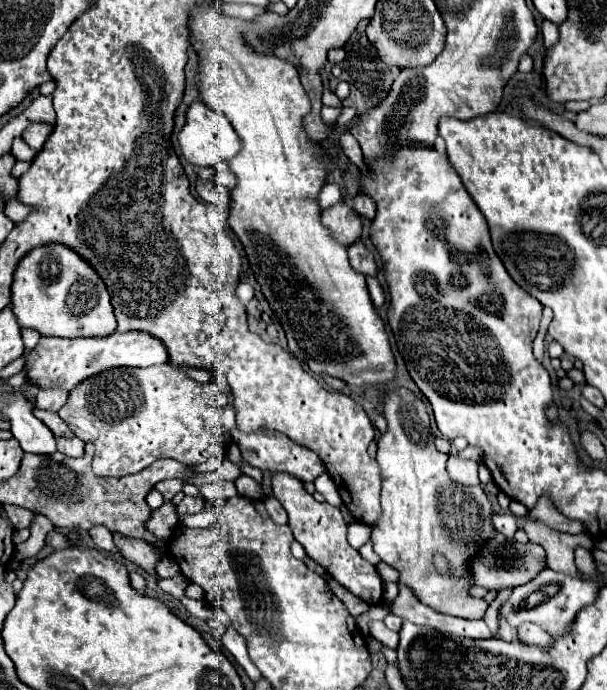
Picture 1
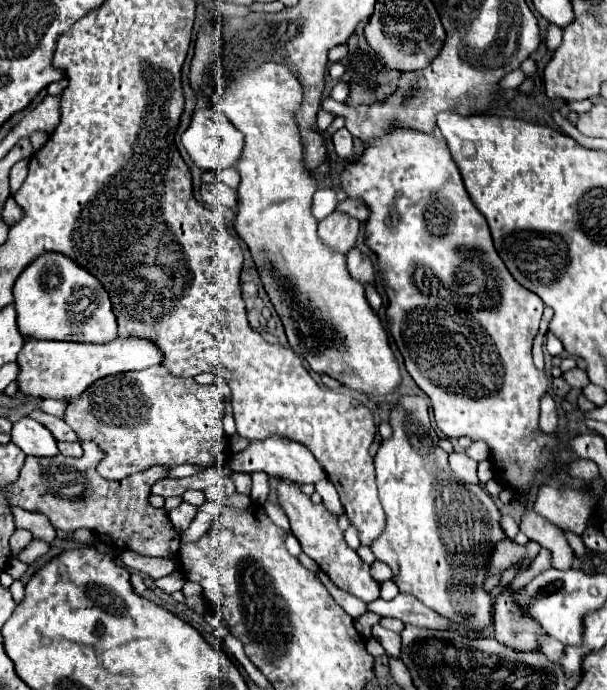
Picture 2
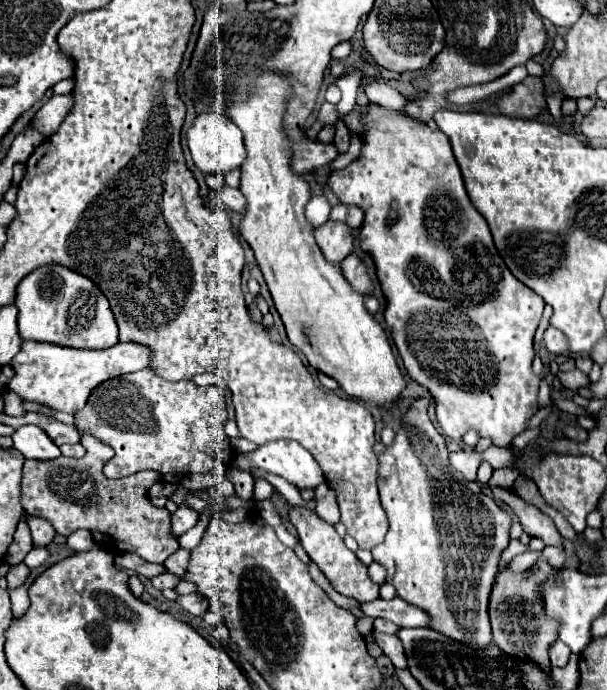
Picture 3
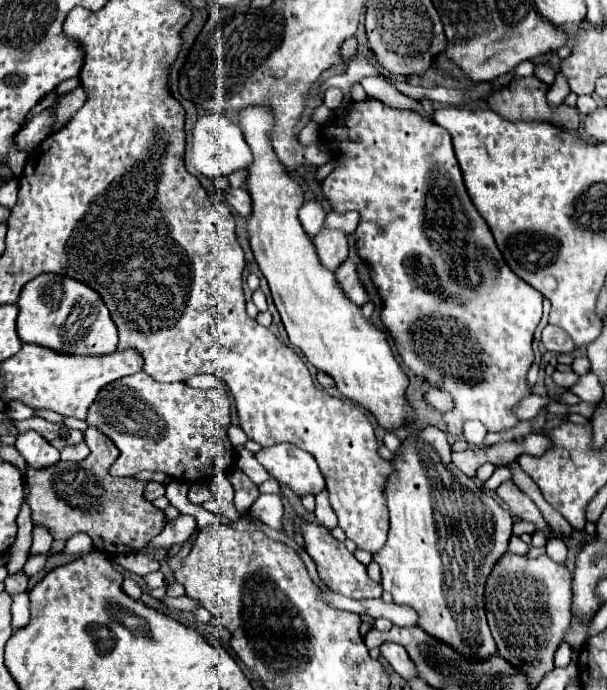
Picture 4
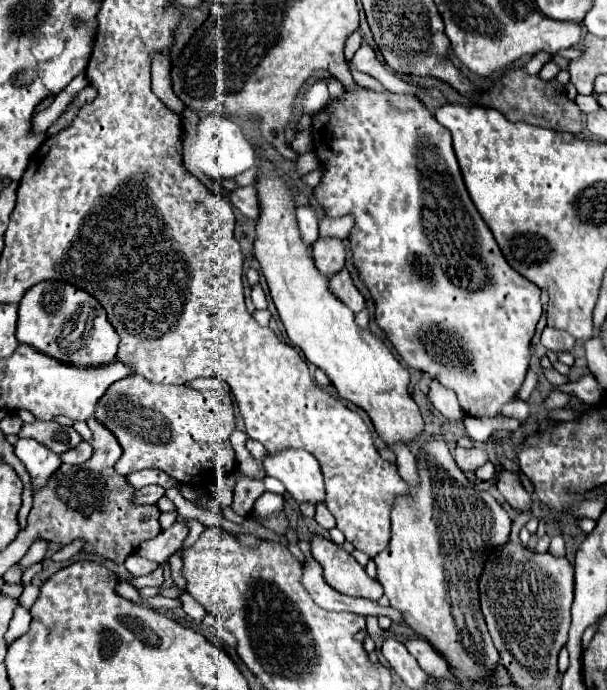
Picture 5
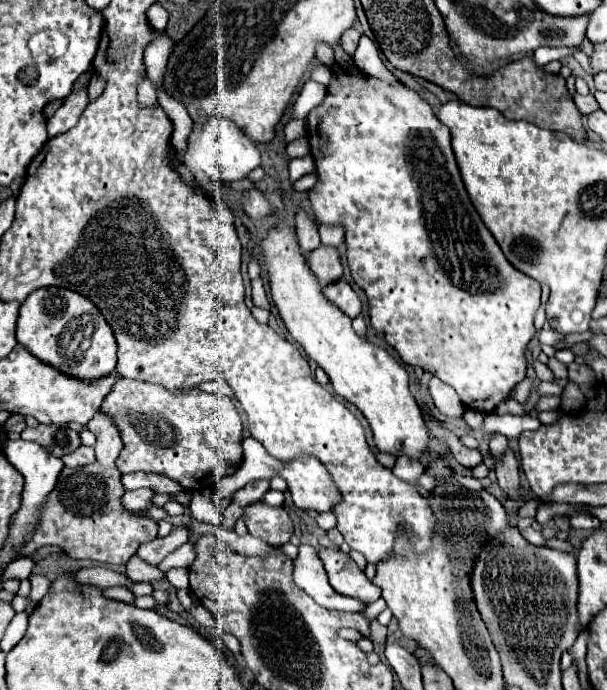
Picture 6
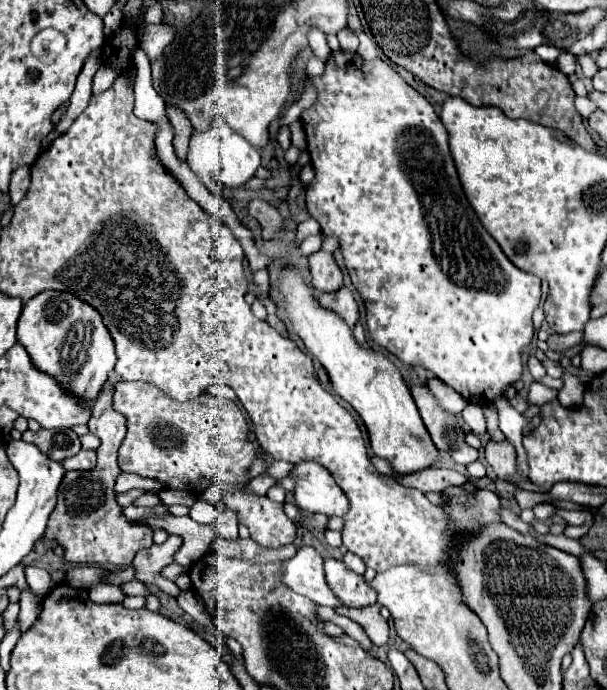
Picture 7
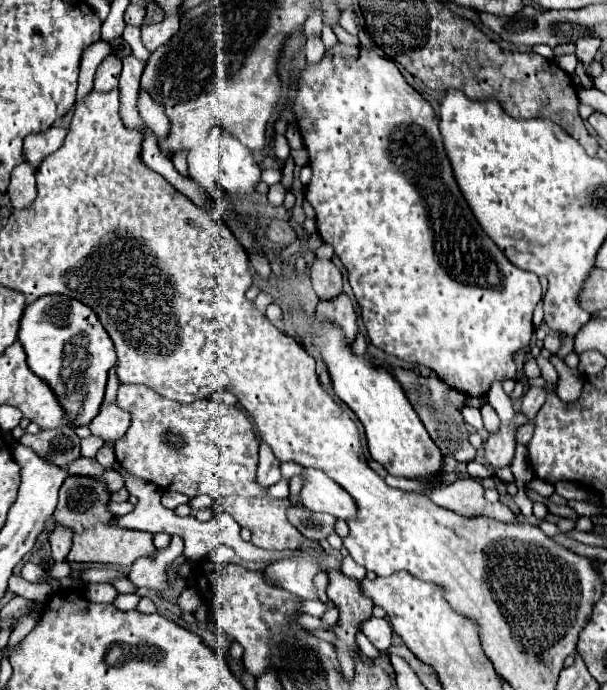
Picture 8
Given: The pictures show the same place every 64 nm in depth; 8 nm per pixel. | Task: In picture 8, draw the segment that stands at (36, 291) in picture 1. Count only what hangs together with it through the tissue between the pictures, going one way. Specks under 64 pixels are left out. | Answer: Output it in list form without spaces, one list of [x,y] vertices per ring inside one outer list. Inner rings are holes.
[[[44,296],[28,304],[18,340],[24,346],[30,370],[54,392],[72,428],[88,426],[100,412],[108,370],[116,364],[114,344],[96,314],[68,296]]]

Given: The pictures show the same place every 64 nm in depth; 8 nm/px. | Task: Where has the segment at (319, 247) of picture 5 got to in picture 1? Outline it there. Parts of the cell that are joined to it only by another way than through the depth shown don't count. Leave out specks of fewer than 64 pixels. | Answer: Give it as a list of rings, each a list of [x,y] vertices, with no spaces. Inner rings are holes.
[[[344,202],[324,210],[322,212],[322,224],[346,248],[350,244],[354,244],[362,234],[362,218],[358,214],[354,214]]]

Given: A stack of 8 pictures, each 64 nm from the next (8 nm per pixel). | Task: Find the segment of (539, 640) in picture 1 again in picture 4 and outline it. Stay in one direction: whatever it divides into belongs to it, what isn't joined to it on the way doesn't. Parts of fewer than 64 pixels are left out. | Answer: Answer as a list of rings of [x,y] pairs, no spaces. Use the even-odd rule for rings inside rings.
[[[562,642],[560,644],[560,648],[556,650],[556,666],[560,666],[560,668],[566,668],[568,664],[570,664],[570,646],[566,644],[566,642]]]

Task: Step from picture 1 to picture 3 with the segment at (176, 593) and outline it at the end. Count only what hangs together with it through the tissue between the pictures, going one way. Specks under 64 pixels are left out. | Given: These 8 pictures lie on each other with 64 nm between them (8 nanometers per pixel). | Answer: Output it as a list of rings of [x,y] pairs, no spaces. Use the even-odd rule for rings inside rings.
[[[164,572],[164,574],[154,576],[150,582],[152,582],[154,588],[158,588],[158,590],[166,590],[166,588],[174,588],[174,586],[180,582],[180,578],[174,576],[174,574],[170,574],[170,572]]]

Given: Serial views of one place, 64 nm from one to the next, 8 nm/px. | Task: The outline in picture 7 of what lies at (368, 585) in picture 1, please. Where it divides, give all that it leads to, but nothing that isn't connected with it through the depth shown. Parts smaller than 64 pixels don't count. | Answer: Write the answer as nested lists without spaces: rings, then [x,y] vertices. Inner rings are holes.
[[[330,558],[324,562],[324,568],[328,588],[346,608],[366,608],[376,604],[376,592],[368,588],[364,576],[350,572],[342,560]]]

